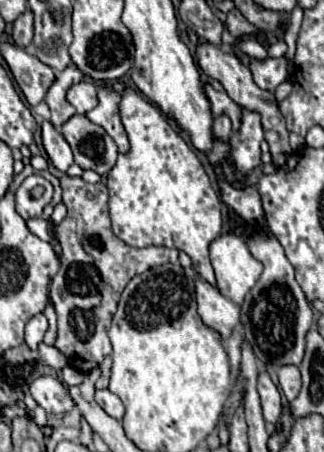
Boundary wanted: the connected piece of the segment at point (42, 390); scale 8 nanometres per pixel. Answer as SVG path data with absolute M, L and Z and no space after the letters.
M39 377L29 385L29 391L39 407L43 407L47 413L69 413L73 409L73 399L69 397L67 389L53 377Z

